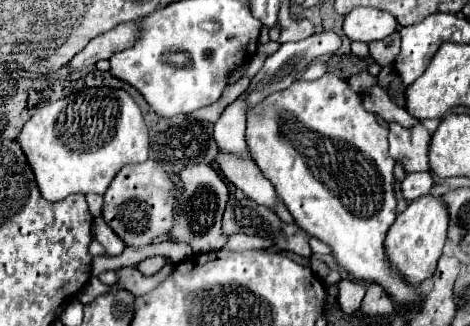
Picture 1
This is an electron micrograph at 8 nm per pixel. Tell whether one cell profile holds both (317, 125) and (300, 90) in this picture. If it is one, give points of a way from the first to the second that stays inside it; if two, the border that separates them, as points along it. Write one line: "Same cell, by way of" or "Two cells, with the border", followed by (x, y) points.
Same cell, by way of (316, 124), (314, 94)

